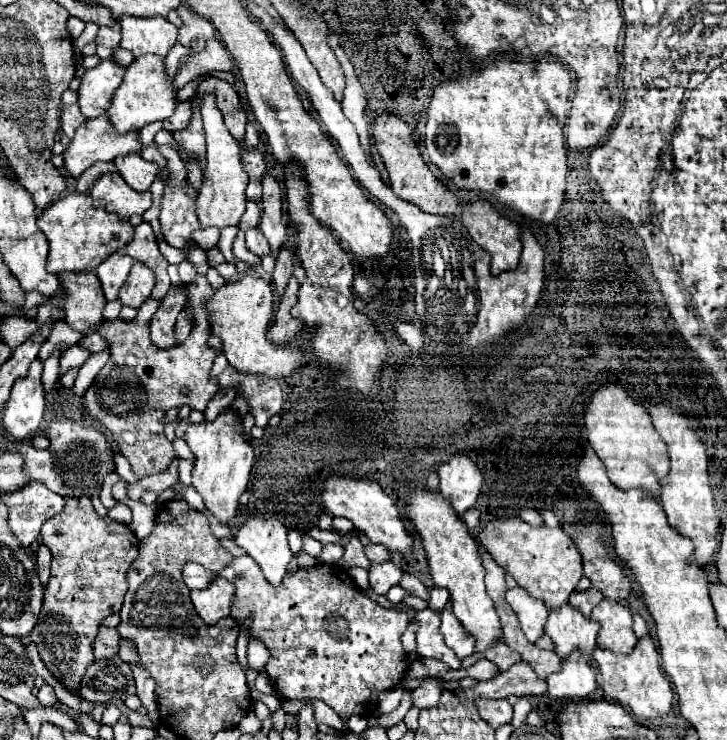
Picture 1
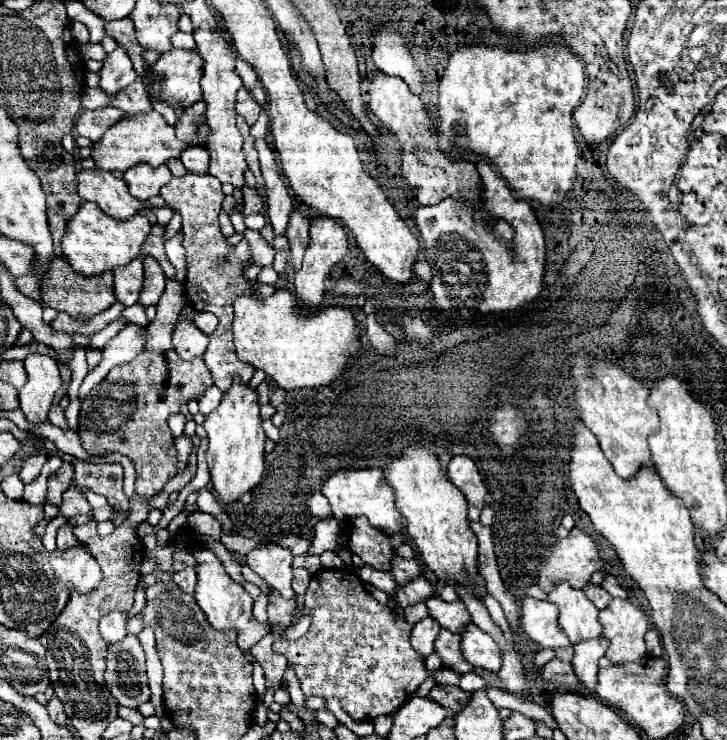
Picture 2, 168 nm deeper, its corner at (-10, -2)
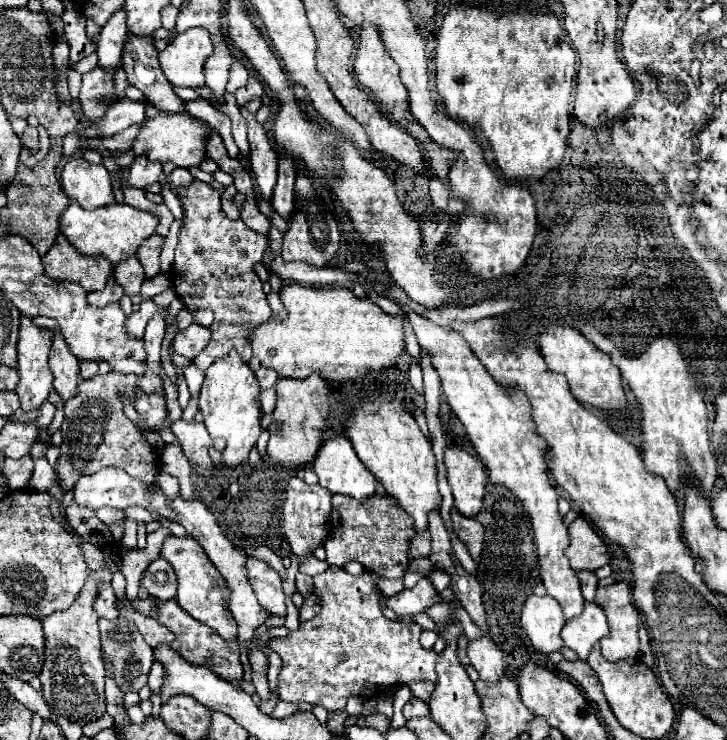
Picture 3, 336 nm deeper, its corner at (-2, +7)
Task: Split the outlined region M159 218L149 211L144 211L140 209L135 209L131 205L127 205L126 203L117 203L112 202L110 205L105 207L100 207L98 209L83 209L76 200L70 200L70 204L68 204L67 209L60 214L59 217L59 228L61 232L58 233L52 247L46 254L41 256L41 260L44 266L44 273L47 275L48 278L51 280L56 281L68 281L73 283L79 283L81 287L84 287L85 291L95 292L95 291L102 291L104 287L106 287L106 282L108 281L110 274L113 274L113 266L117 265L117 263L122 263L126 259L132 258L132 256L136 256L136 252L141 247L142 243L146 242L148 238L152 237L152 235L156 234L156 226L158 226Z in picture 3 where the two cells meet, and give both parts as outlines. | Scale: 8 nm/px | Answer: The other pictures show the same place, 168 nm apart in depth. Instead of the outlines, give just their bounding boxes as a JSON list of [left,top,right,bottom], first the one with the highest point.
[[59,200,159,266],[41,232,113,292]]

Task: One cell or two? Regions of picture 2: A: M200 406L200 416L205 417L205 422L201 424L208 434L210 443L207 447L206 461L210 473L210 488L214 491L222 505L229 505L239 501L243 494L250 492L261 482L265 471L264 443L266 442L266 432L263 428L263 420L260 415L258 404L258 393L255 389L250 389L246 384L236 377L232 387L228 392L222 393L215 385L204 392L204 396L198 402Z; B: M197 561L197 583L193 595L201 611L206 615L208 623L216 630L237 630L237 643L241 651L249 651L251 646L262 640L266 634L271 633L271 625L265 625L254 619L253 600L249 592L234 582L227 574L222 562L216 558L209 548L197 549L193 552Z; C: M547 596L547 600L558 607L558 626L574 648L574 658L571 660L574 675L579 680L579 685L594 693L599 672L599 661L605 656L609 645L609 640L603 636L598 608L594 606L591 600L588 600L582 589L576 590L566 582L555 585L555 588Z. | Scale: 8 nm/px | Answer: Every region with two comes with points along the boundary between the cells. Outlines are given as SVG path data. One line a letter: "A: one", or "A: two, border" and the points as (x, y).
A: two, border (223, 393), (216, 407), (204, 416)
B: one
C: two, border (602, 635), (579, 641), (573, 647)

